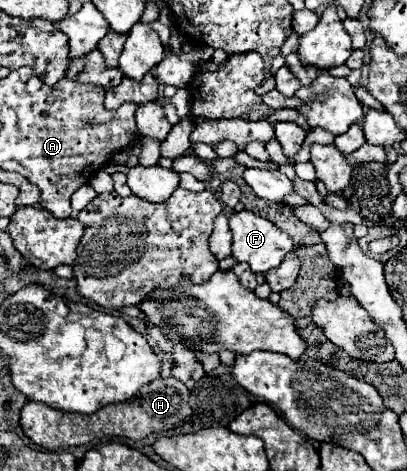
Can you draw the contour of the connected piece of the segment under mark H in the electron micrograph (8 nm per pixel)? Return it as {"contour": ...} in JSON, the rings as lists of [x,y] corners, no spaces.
{"contour":[[[158,378],[148,382],[140,388],[140,392],[124,402],[124,404],[110,404],[100,408],[100,412],[92,412],[92,416],[80,416],[76,412],[60,412],[48,408],[40,402],[28,402],[24,406],[20,426],[24,434],[38,446],[46,450],[62,450],[70,446],[82,446],[96,438],[128,438],[128,440],[142,440],[148,434],[168,432],[172,428],[182,426],[192,414],[188,404],[188,388],[176,378]]]}

